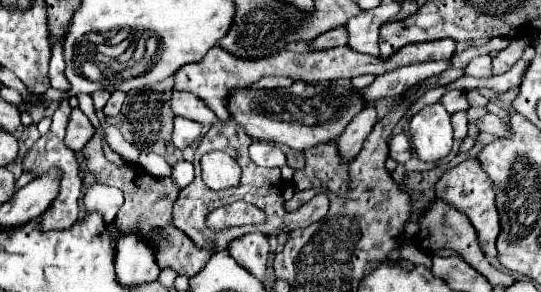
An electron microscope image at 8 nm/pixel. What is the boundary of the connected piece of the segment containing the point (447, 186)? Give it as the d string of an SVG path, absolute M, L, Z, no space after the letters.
M466 160L460 166L448 170L436 184L436 196L442 198L444 202L448 202L458 212L468 216L470 224L474 226L474 230L478 234L478 244L482 246L482 252L486 256L494 258L496 256L496 238L498 238L498 232L500 232L500 224L498 224L498 212L496 212L496 206L494 206L492 182L486 176L486 172L482 170L480 162Z

